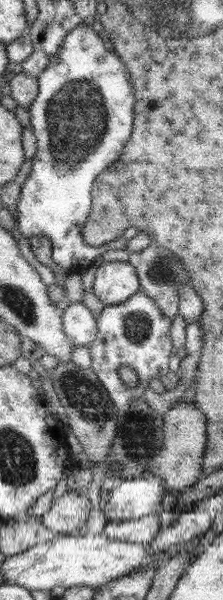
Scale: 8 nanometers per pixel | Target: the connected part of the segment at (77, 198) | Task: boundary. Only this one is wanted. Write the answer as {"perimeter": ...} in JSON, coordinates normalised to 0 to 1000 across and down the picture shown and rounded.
{"perimeter":[[[404,37],[341,45],[296,65],[260,88],[260,98],[215,107],[215,115],[175,128],[175,157],[143,170],[143,217],[166,232],[166,255],[143,263],[143,285],[99,307],[99,325],[81,340],[72,373],[103,395],[202,392],[229,402],[233,432],[314,452],[363,457],[413,443],[422,432],[502,415],[561,415],[574,398],[556,393],[448,412],[413,412],[363,390],[417,343],[413,317],[448,292],[538,265],[601,212],[601,148],[583,122],[556,102],[511,85],[466,78],[466,68],[422,53]]]}

